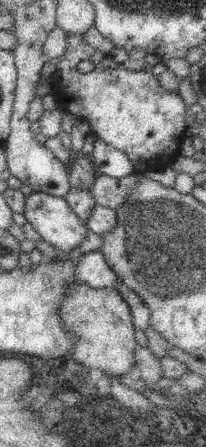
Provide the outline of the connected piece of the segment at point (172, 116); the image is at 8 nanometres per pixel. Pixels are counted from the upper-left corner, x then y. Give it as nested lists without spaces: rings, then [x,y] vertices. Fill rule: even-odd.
[[[66,34],[67,50],[56,65],[56,71],[51,75],[52,94],[66,112],[76,114],[79,120],[87,120],[92,134],[110,146],[121,150],[134,163],[135,172],[142,173],[152,168],[170,166],[179,154],[180,144],[186,136],[187,115],[190,108],[184,104],[178,90],[166,90],[151,72],[127,70],[118,63],[110,53],[105,53],[86,42],[84,35]],[[82,61],[94,63],[91,71],[80,67]]]

